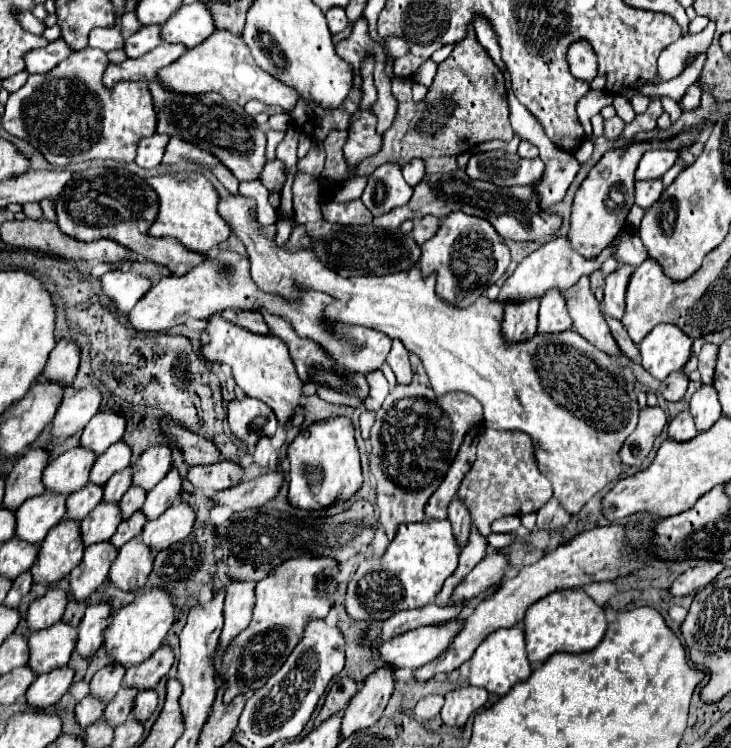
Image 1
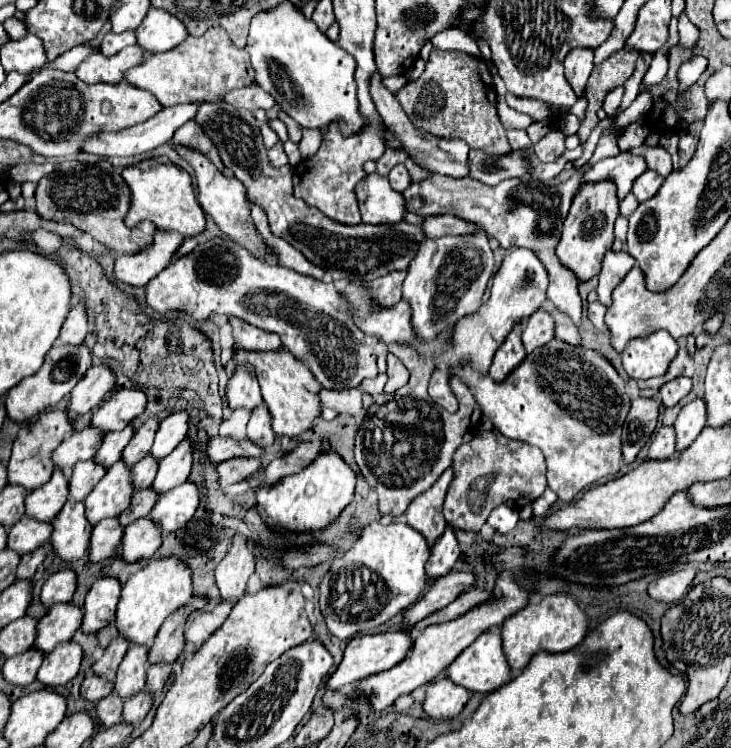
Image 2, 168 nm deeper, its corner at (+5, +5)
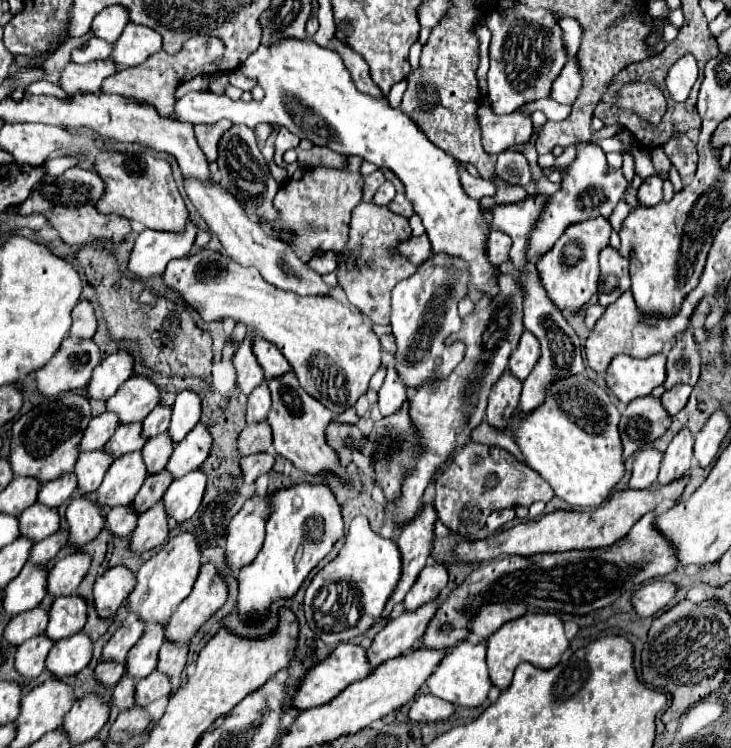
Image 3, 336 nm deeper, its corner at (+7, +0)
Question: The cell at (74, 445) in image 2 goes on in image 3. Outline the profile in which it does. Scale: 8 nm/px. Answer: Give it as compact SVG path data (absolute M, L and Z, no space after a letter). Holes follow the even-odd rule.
M105 412L105 414L95 416L89 422L89 426L87 426L87 430L85 430L85 434L83 434L81 442L79 442L79 452L103 450L103 446L113 436L113 432L115 432L117 426L119 426L119 422L117 422L117 416L115 414Z

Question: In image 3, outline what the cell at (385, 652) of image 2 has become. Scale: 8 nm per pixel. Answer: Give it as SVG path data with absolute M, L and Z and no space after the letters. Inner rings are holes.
M341 642L333 654L323 660L321 664L317 664L315 668L311 668L297 692L297 696L293 698L293 706L299 708L299 710L309 710L309 708L315 708L315 706L321 706L329 700L333 700L341 690L345 690L349 684L357 682L357 680L363 680L365 676L369 676L371 672L375 670L375 666L369 662L367 658L367 650L359 644L351 644L351 642Z

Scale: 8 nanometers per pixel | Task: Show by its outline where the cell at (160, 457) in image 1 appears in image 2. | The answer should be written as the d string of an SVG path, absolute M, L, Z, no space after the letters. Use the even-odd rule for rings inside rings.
M175 411L175 413L167 415L167 419L163 419L159 425L155 443L149 453L155 459L163 459L165 455L169 455L179 445L179 441L187 435L187 427L189 427L187 411Z

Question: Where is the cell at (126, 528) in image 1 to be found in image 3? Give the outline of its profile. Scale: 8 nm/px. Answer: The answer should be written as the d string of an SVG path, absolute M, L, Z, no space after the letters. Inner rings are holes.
M167 470L159 472L159 474L153 474L153 476L147 476L147 480L143 482L139 494L137 494L135 500L133 500L135 512L141 514L141 512L149 510L153 504L157 504L157 502L163 498L165 490L169 488L171 480L173 480L173 478L167 474Z

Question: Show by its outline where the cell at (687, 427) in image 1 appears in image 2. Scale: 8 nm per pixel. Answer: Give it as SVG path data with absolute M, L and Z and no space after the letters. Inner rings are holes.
M661 427L647 451L647 459L663 461L671 459L673 453L675 453L675 431L673 427Z

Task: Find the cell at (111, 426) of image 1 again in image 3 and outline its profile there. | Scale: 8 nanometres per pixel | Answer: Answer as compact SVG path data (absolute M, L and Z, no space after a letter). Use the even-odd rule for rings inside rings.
M131 376L113 398L107 400L107 410L119 416L119 424L143 422L145 416L159 404L157 386L145 376Z

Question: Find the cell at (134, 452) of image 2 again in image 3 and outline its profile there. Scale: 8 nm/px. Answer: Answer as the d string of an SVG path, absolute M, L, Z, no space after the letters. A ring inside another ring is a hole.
M157 406L145 420L143 420L143 436L149 440L153 436L159 436L167 432L169 428L169 418L171 418L171 408L169 406Z

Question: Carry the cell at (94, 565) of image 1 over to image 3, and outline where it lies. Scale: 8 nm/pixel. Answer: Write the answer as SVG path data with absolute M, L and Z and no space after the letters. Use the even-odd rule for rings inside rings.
M123 506L123 508L117 508L117 510L109 510L107 516L105 516L105 524L109 528L109 532L113 536L127 536L131 534L131 530L135 528L137 524L137 514L131 506Z

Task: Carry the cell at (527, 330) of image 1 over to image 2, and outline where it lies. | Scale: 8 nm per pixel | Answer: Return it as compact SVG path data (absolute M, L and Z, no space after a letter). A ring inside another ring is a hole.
M521 323L515 325L515 329L505 339L505 343L497 349L497 353L493 357L493 365L489 369L489 375L493 381L503 381L503 377L507 377L507 373L511 373L513 369L517 369L523 363L525 349L521 343L521 329L523 329Z

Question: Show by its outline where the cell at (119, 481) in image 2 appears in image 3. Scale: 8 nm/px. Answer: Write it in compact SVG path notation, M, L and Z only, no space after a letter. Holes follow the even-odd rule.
M141 452L125 454L123 458L117 458L95 494L95 504L103 510L115 508L115 506L129 506L139 492L141 484L147 478L147 470L141 458Z

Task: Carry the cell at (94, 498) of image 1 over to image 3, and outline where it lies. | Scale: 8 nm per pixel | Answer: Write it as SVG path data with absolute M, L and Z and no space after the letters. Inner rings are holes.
M95 450L95 452L81 452L77 462L75 462L75 476L79 480L79 492L83 496L91 496L97 486L101 486L101 480L107 472L107 468L111 466L111 458L109 454L105 454L103 450Z

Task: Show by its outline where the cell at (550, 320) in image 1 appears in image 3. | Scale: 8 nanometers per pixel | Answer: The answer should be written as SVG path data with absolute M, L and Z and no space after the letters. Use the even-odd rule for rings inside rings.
M523 332L521 342L517 346L517 350L513 350L511 358L509 358L509 370L513 370L513 374L521 380L525 380L529 376L529 372L533 370L535 362L541 356L541 346L537 342L537 338L533 338L531 332Z

